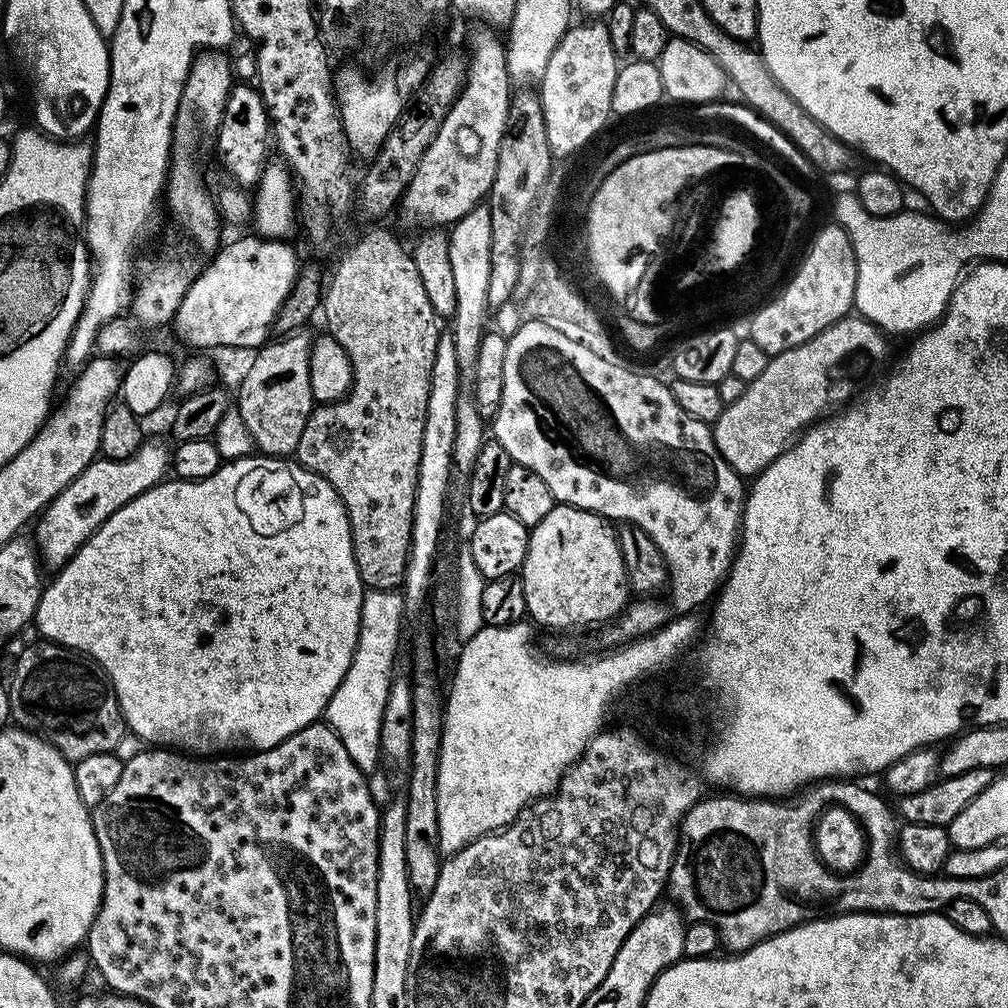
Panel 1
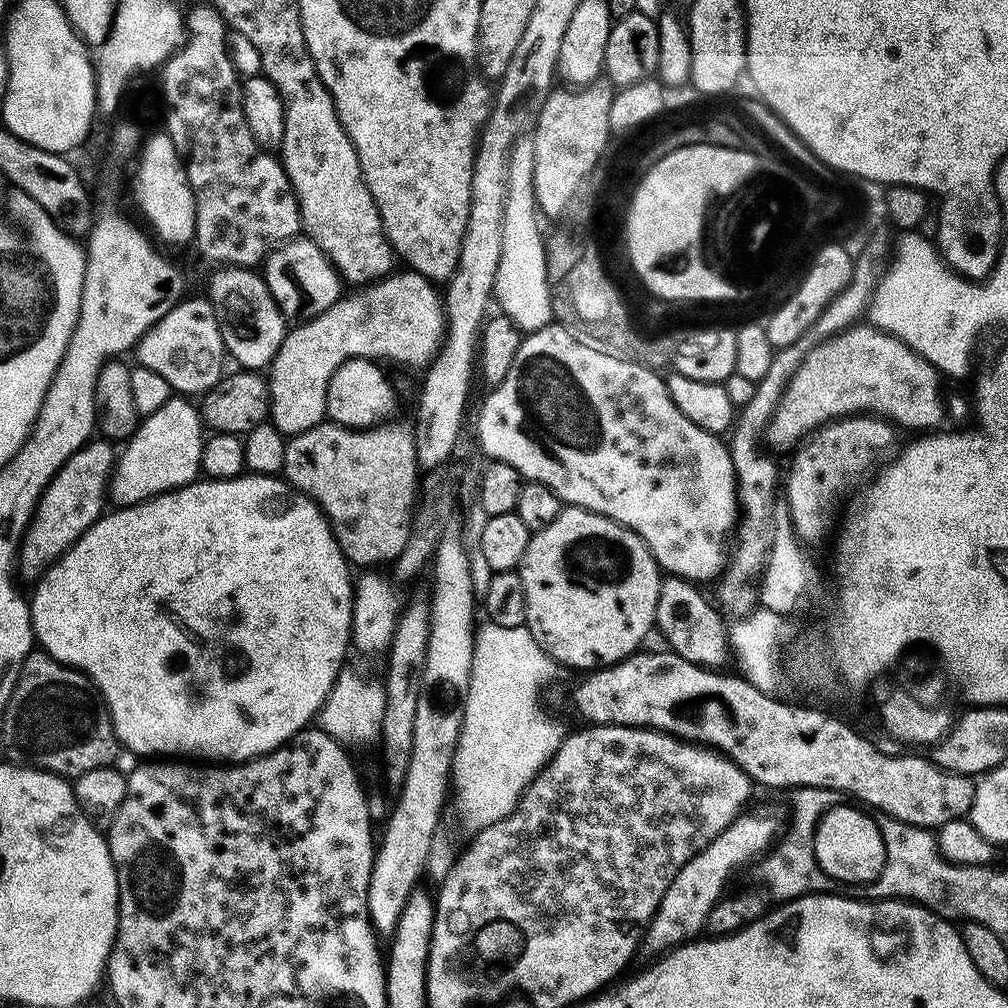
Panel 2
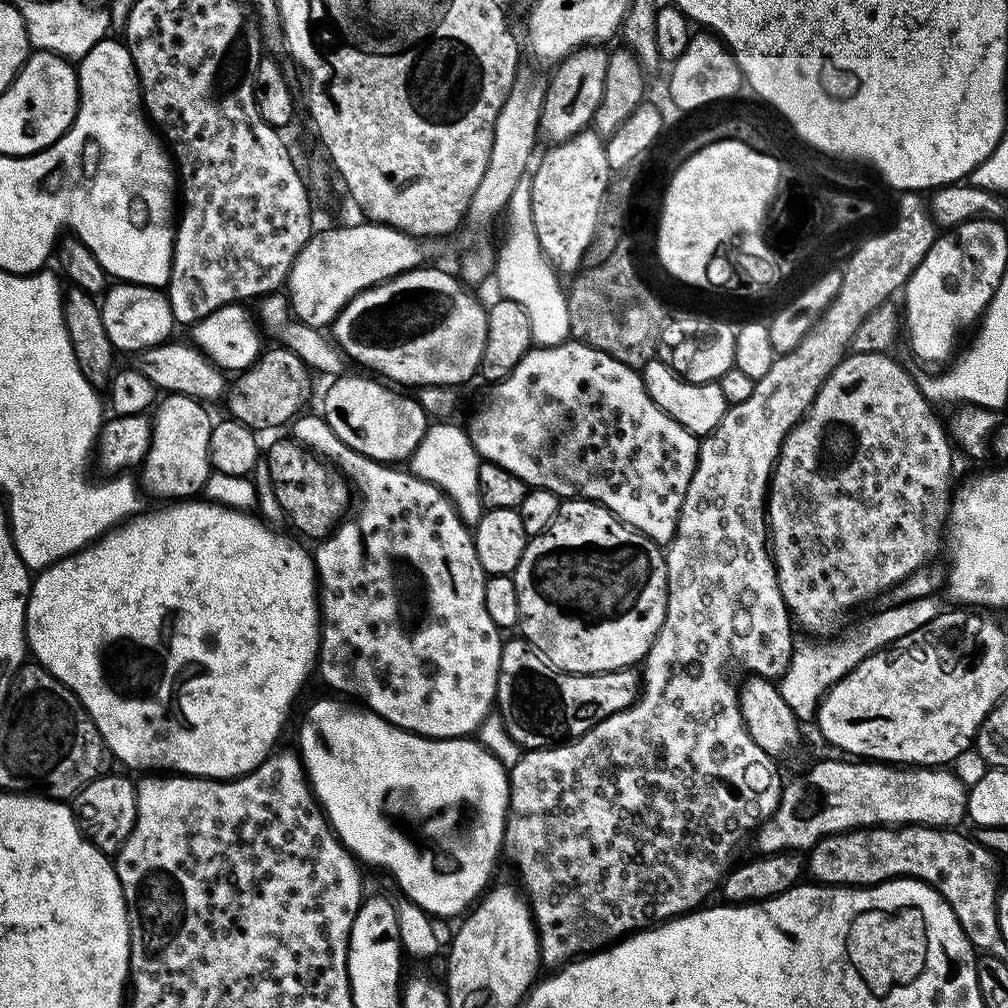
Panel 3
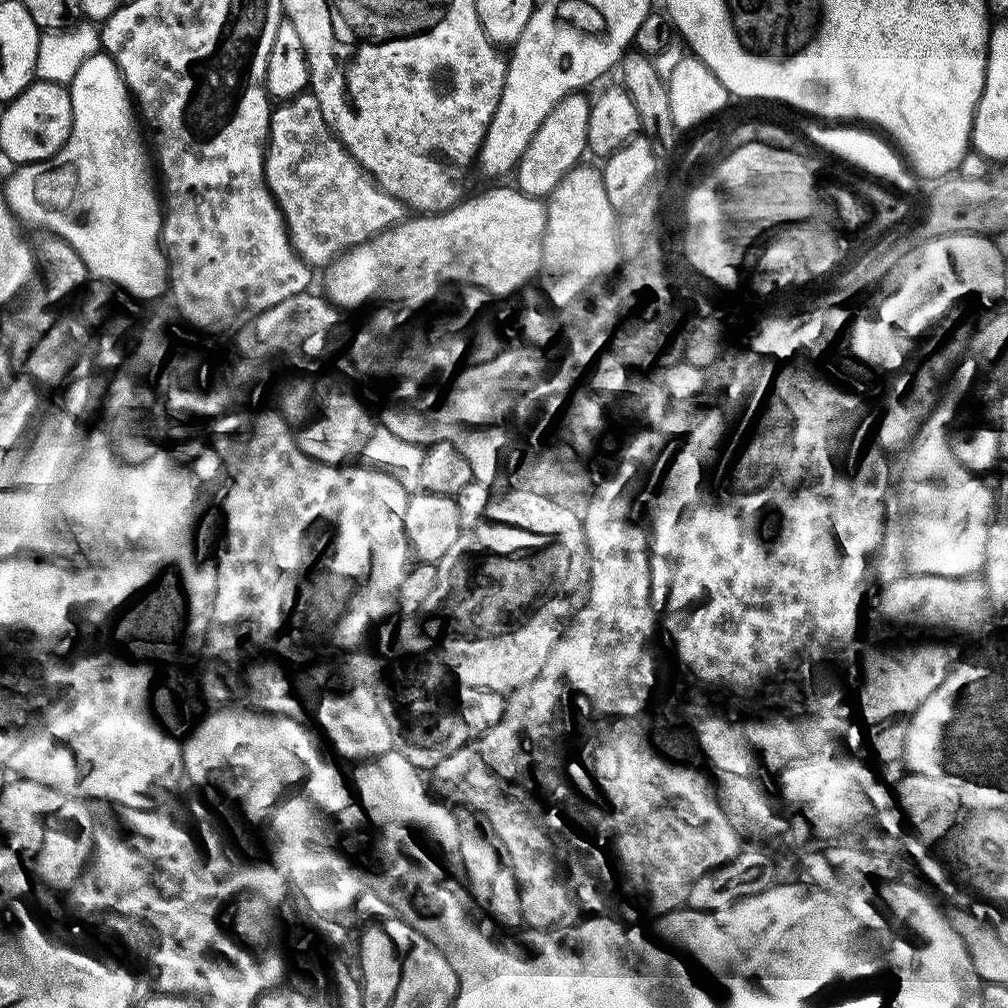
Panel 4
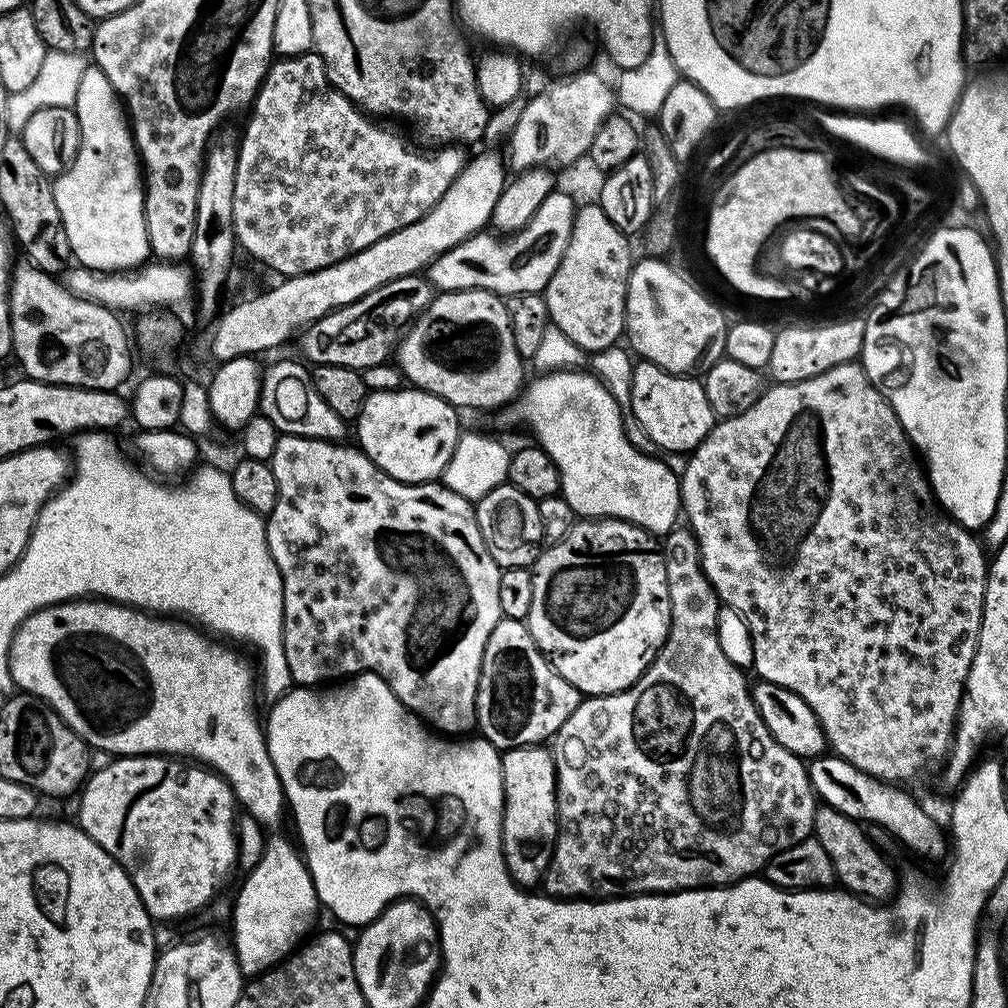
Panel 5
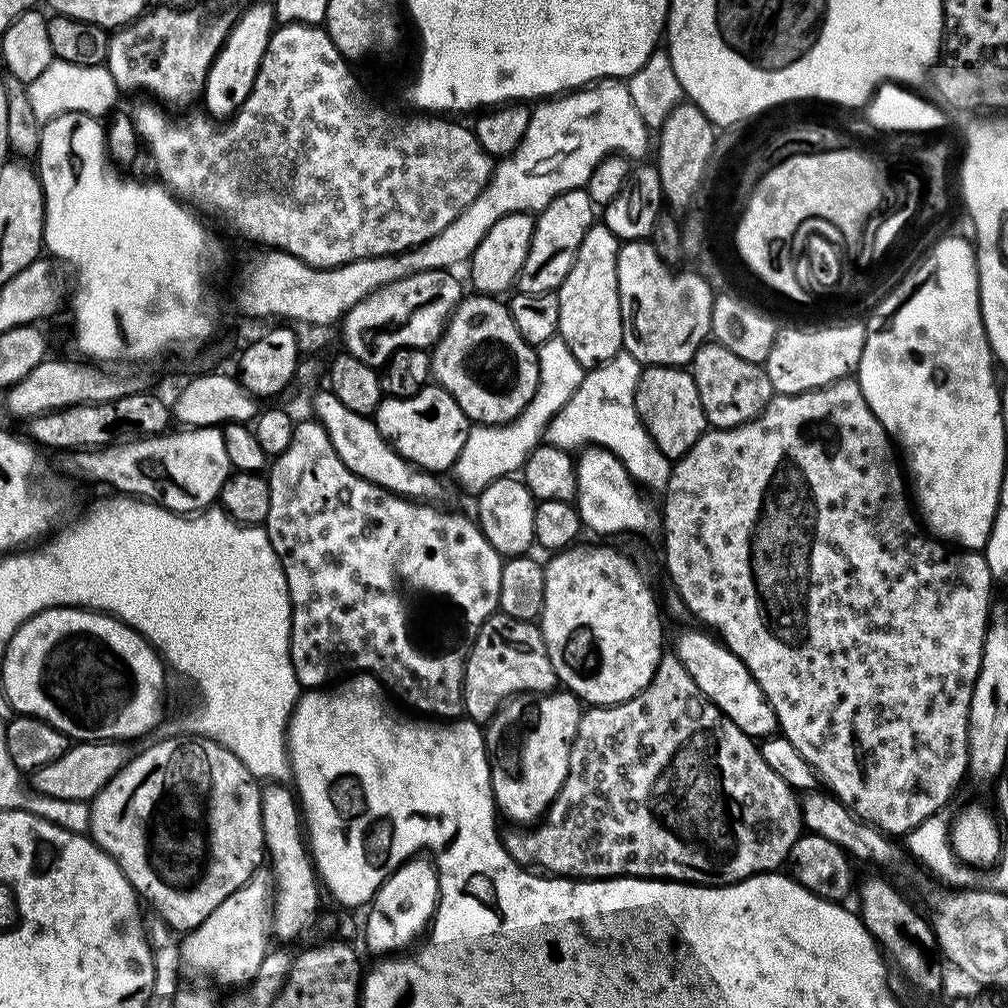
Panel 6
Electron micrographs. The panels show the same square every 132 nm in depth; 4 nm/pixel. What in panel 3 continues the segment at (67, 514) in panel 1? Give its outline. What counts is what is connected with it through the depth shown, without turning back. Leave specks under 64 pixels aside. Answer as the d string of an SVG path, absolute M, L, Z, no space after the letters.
M169 393L159 401L152 418L152 444L142 463L143 487L154 495L181 500L195 497L207 487L212 473L209 440L214 420L205 408L201 401L186 395Z

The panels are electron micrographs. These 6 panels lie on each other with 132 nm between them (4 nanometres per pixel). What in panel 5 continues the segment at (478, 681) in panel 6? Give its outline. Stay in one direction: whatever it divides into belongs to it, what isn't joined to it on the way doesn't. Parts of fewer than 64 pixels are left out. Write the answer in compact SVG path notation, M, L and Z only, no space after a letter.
M500 619L486 638L476 691L478 732L498 750L540 746L574 714L582 693L552 669L522 620Z

